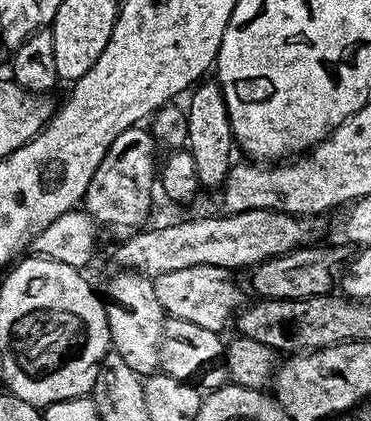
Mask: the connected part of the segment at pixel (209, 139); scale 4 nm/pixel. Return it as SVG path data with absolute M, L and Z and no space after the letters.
M217 81L199 83L192 91L189 106L186 106L187 151L190 151L196 163L196 174L199 185L203 188L219 189L230 169L233 167L232 152L236 150L234 131L228 118L227 104Z

